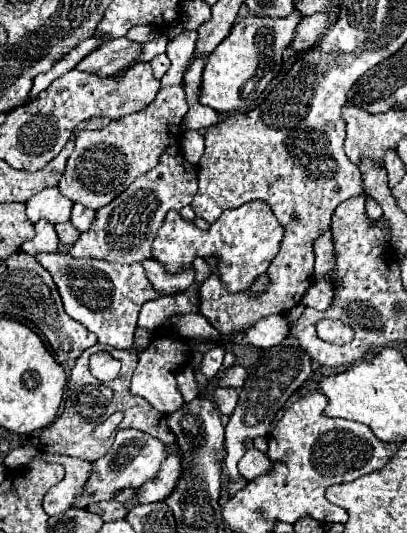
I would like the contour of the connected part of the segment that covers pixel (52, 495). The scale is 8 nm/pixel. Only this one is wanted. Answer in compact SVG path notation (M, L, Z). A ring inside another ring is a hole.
M43 452L41 458L45 462L57 462L65 468L65 478L59 484L55 484L43 498L45 512L53 516L53 514L67 510L83 494L83 488L89 482L93 464L89 460L71 458L65 454L49 454L49 452Z

